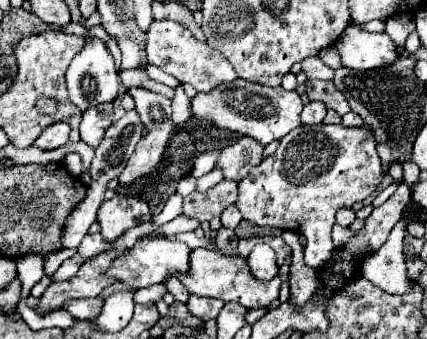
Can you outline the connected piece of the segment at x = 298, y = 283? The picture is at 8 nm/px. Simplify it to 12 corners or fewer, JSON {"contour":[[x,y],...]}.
{"contour":[[284,230],[292,248],[290,302],[300,310],[320,284],[318,270],[304,264],[298,232]]}

